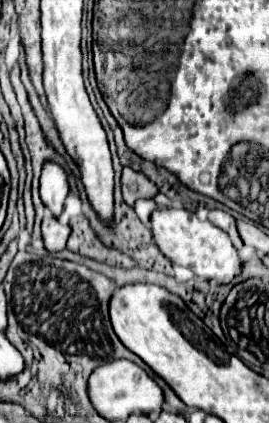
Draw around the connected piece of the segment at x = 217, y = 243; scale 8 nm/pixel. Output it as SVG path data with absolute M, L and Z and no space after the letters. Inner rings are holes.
M158 207L150 215L150 227L160 251L178 265L192 269L198 277L216 277L220 283L230 283L234 275L240 273L242 261L228 237L220 227L210 221L200 221L194 213L174 207Z

